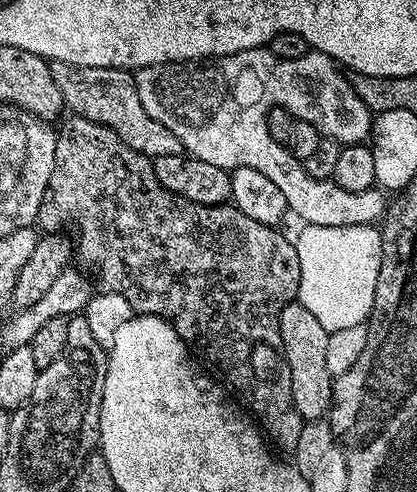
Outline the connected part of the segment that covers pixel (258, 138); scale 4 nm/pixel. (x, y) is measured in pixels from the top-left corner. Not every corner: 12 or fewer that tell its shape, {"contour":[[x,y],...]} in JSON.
{"contour":[[255,47],[134,75],[195,159],[258,169],[307,225],[376,225],[380,189],[315,179],[271,107],[342,145],[374,115],[334,60]]}

